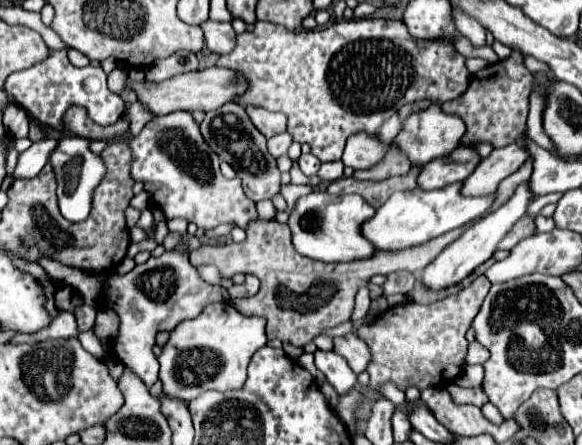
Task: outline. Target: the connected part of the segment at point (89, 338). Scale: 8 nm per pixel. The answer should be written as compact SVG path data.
M87 330L83 334L79 334L79 340L83 344L83 348L89 352L89 354L95 354L95 356L103 356L103 348L101 348L101 340L99 336L95 334L95 330Z

